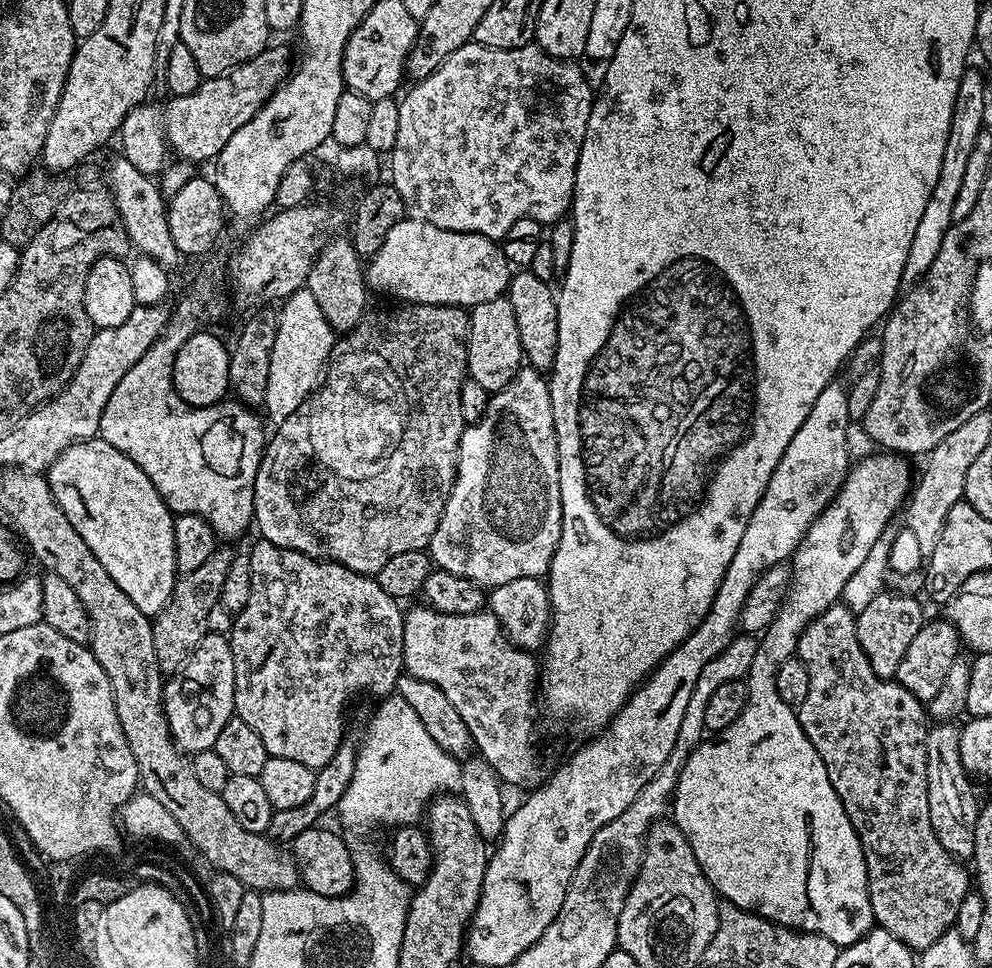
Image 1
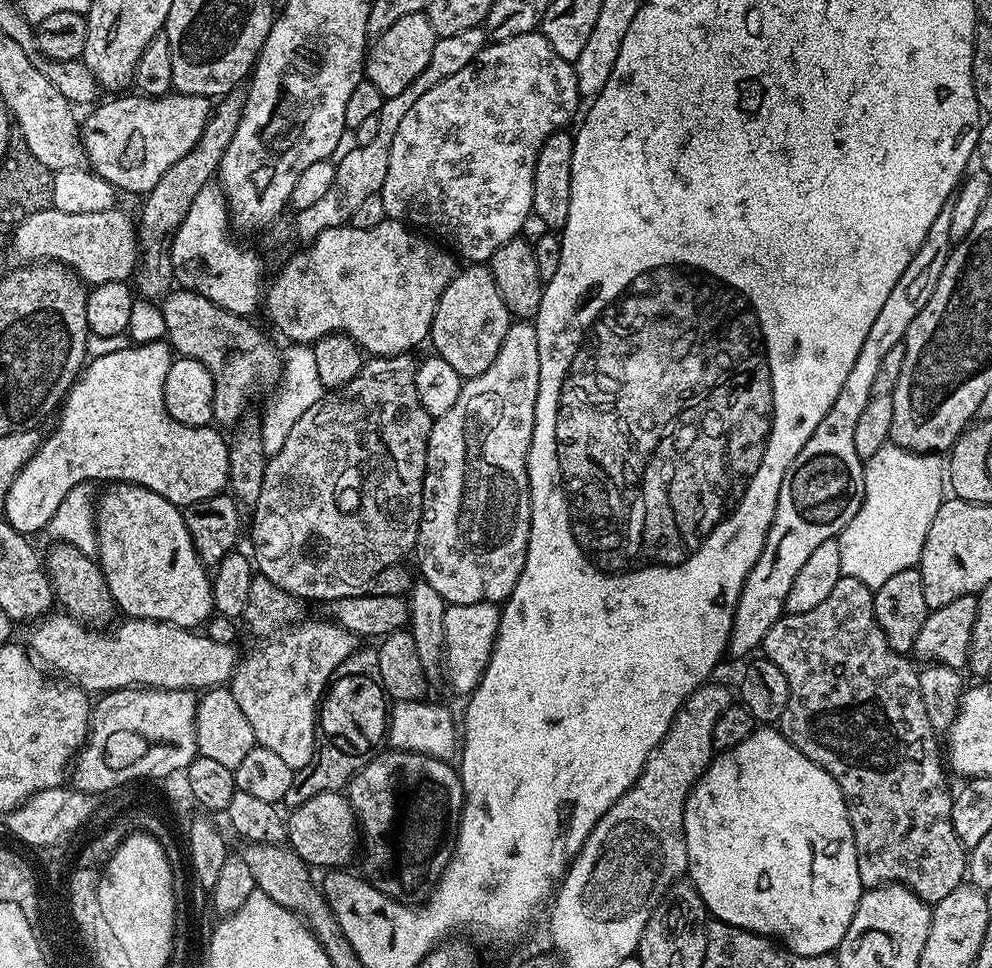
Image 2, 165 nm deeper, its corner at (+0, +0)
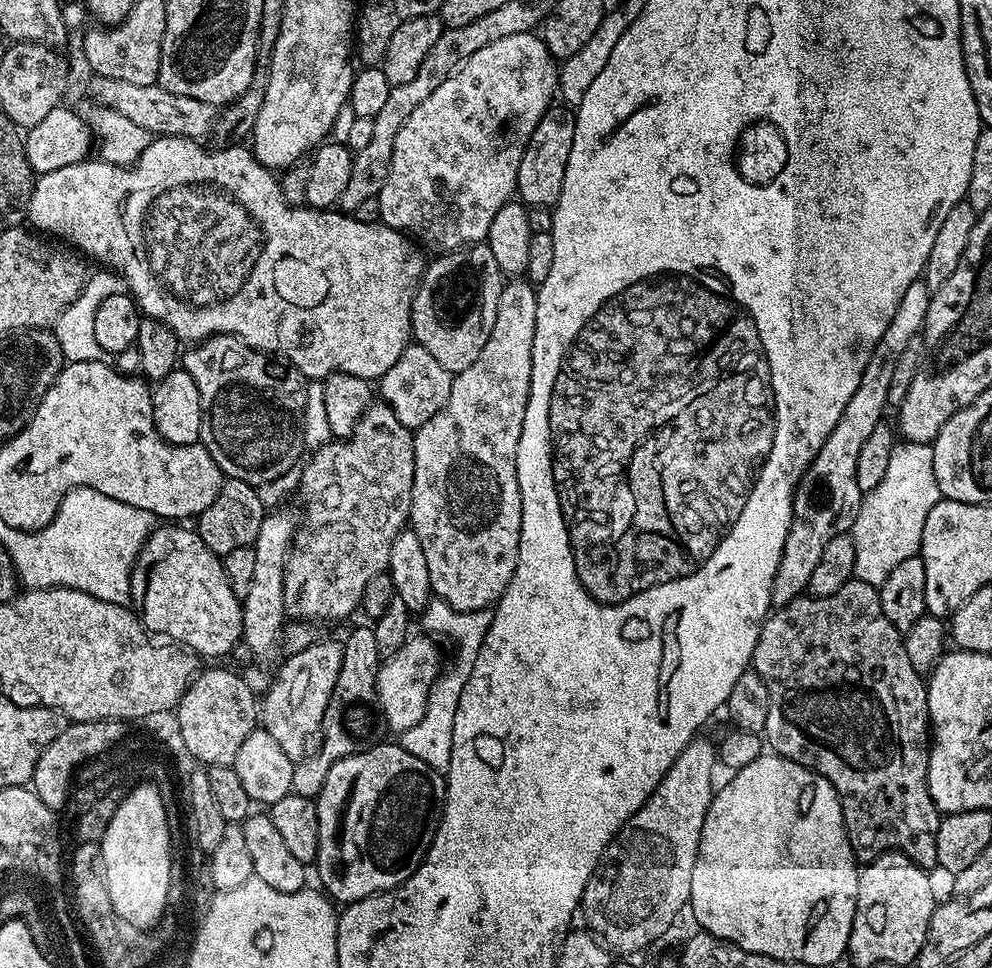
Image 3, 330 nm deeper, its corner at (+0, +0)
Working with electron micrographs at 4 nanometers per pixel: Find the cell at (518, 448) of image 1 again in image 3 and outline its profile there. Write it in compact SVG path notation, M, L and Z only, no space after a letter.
M527 279L507 281L498 298L494 330L474 366L455 373L444 408L415 429L414 490L410 528L416 532L426 554L430 586L439 599L459 612L482 612L500 599L516 569L520 553L522 502L516 469L516 451L526 418L532 381L532 351L536 329L536 293Z

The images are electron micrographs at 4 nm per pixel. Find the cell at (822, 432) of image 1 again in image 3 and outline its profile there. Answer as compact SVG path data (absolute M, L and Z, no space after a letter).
M923 279L911 284L902 294L902 302L898 302L898 310L894 310L894 318L890 318L890 326L886 326L886 334L878 342L866 370L862 374L862 382L858 382L858 390L854 390L854 398L846 402L846 410L842 410L842 418L838 418L838 426L826 438L822 450L810 462L805 470L796 495L792 497L793 521L782 550L782 558L778 562L778 574L774 574L772 602L776 608L784 608L794 598L808 592L810 574L818 566L822 558L822 550L826 550L826 542L830 538L845 535L851 529L862 499L862 493L856 481L858 470L858 454L866 438L885 419L884 410L889 407L887 395L890 380L893 377L896 359L910 343L910 338L921 335L926 322L926 310L930 310L932 292Z

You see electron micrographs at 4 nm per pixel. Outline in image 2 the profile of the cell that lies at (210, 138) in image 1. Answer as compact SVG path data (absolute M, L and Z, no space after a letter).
M171 92L158 97L135 95L116 98L98 108L93 107L82 124L82 141L87 163L94 172L119 191L143 195L151 192L165 172L197 145L211 117L212 102L209 97L188 93Z

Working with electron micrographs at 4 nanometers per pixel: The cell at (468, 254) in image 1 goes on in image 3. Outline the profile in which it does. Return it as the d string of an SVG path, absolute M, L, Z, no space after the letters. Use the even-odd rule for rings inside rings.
M157 136L146 146L145 152L131 167L108 164L99 158L87 158L77 164L37 175L28 203L27 223L49 237L59 238L77 253L85 257L93 256L100 263L97 265L115 270L123 276L127 291L134 297L141 313L164 324L180 342L186 342L186 340L203 342L217 334L234 336L257 352L276 354L272 352L280 351L285 356L281 357L291 367L299 370L312 382L323 381L325 376L335 372L354 374L369 382L379 381L394 362L398 361L404 348L413 339L412 299L416 297L416 287L420 285L426 267L426 259L424 260L423 254L419 252L421 249L405 233L398 231L397 228L390 228L383 222L367 224L358 222L351 214L345 214L339 210L321 210L287 204L280 192L277 173L273 169L262 166L262 162L258 162L258 158L252 153L251 147L220 146L212 150L216 152L207 152L204 146L203 143L187 140L181 136ZM154 194L160 194L160 226L144 226L144 232L140 232L142 212L146 212L144 208L146 204L150 204L150 198Z

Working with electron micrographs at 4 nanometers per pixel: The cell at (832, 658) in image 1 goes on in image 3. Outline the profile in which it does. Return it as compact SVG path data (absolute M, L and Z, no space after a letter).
M850 579L842 590L829 596L813 596L805 594L794 598L784 608L776 608L764 621L758 634L758 642L754 646L751 671L756 672L766 682L766 690L770 694L770 714L766 714L766 726L762 730L767 747L777 756L788 756L802 766L812 768L822 774L834 786L842 806L842 818L848 831L848 841L857 861L871 862L877 860L883 852L900 852L910 857L919 868L932 870L937 867L938 830L942 819L936 808L934 798L930 798L928 789L928 749L930 747L930 721L928 718L928 686L925 677L910 666L910 658L906 658L904 637L886 618L882 610L880 593L874 585L868 585L858 579Z

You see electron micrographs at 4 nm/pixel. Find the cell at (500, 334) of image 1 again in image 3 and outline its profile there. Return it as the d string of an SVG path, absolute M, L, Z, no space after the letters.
M487 243L437 256L440 257L433 264L431 261L425 267L416 297L412 299L412 334L415 343L428 350L445 370L455 374L466 370L466 366L474 366L474 358L482 354L482 346L486 346L490 330L494 330L498 298L505 281Z

